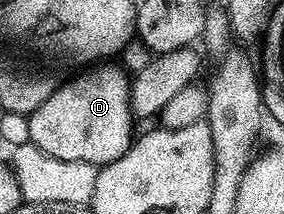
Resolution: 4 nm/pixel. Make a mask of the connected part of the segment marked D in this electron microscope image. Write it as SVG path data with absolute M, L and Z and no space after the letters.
M93 65L72 77L29 116L29 142L64 161L93 163L98 169L114 163L133 144L135 116L129 108L130 76L120 66Z

